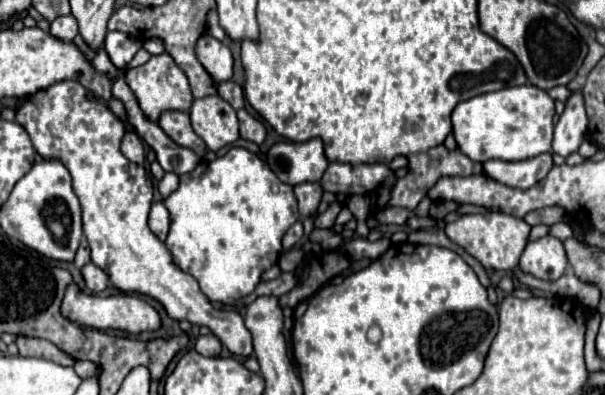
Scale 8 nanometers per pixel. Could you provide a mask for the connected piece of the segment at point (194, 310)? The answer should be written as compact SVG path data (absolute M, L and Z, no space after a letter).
M64 80L58 82L46 90L36 92L30 96L16 114L16 122L26 128L26 132L32 138L32 144L36 152L42 158L58 158L68 172L72 174L72 184L76 188L76 196L82 204L82 222L84 222L84 236L88 240L88 246L92 250L92 262L102 268L112 286L120 292L138 292L156 298L174 320L188 320L198 326L210 328L220 342L234 354L248 358L252 350L252 334L244 326L242 316L236 310L214 310L208 298L200 292L198 282L174 266L172 256L164 242L160 242L156 236L152 236L152 230L148 228L148 212L154 196L154 186L150 174L144 170L144 166L130 162L120 152L120 140L126 132L124 122L112 114L112 110L104 102L96 102L86 98L88 90L82 88L82 84Z

